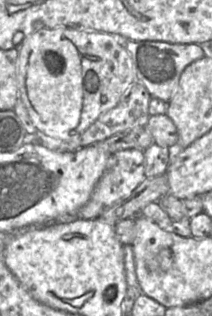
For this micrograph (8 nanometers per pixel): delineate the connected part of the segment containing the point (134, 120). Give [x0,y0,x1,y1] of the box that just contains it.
[29,82,151,152]

